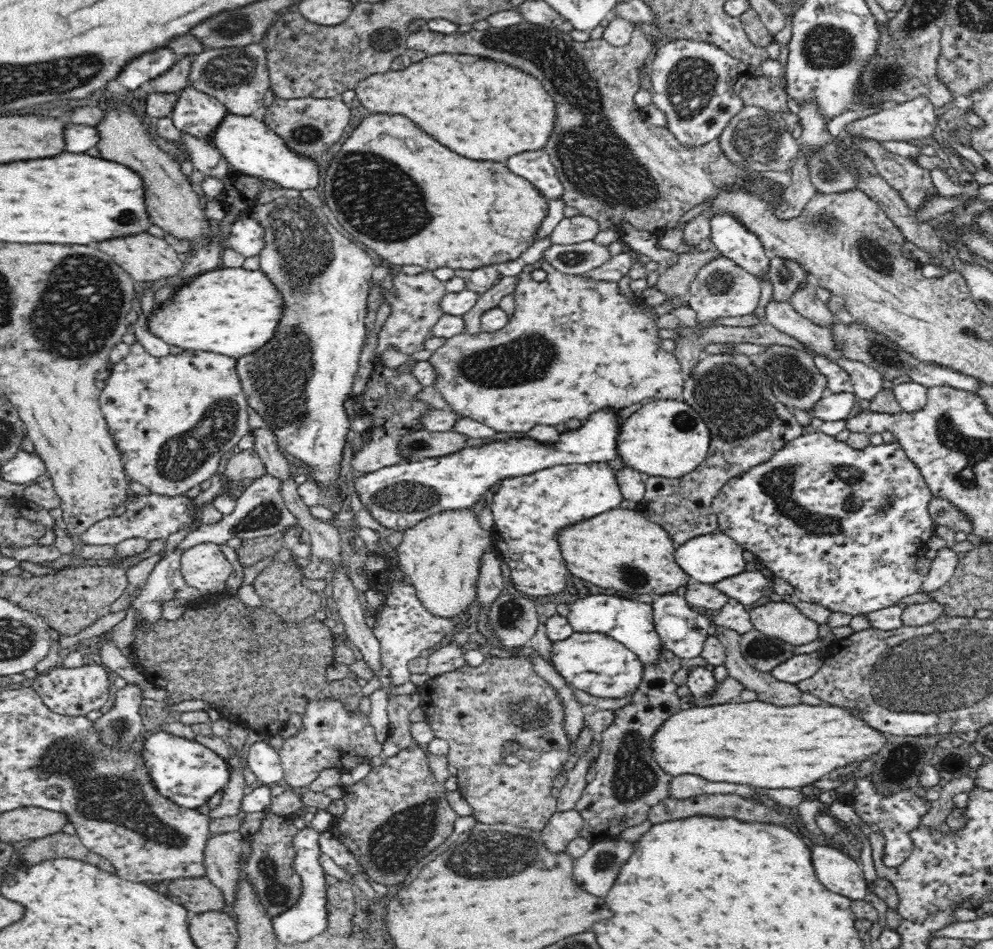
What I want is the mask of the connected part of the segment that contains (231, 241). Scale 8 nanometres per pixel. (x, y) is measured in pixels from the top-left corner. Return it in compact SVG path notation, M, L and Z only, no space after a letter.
M247 214L230 226L226 246L239 252L245 258L251 258L260 255L265 239L264 227L258 223L258 220Z

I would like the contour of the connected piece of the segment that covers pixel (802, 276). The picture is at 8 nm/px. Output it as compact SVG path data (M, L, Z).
M772 257L770 279L770 283L773 285L773 296L771 300L774 301L774 303L789 303L792 294L794 294L798 288L802 288L804 282L808 282L810 279L813 281L811 276L798 265L798 262L784 260L779 257Z

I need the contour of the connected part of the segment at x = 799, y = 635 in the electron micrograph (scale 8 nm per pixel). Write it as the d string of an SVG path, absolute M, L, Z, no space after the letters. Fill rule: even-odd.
M762 600L751 608L753 628L790 646L810 644L818 639L818 623L802 615L793 603Z

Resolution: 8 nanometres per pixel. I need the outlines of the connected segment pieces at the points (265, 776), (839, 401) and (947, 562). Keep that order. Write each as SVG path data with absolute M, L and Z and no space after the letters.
M256 741L248 752L248 766L263 786L282 784L284 770L274 746L266 741Z
M848 392L826 394L814 404L814 407L810 407L807 413L812 419L819 418L822 422L836 422L850 415L850 411L854 408L854 400L856 400L854 394Z
M944 548L938 551L937 557L932 560L929 573L924 577L920 585L920 594L929 594L944 586L952 578L955 568L959 563L959 554Z

